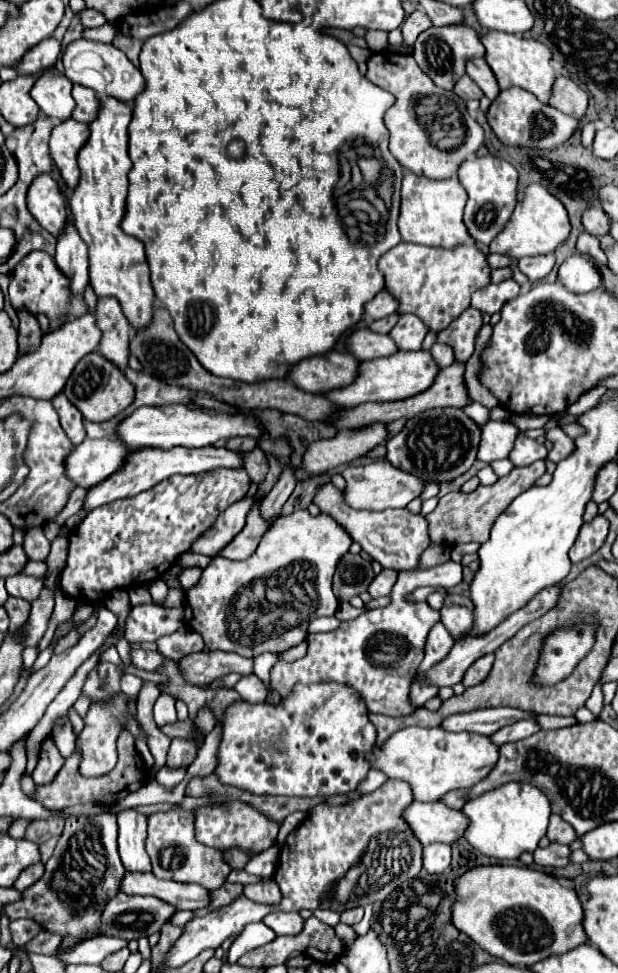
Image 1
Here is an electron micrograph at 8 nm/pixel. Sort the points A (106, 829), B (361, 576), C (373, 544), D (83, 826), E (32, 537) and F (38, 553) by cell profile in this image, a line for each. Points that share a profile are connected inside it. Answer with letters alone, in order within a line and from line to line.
A D
B
C
E F

